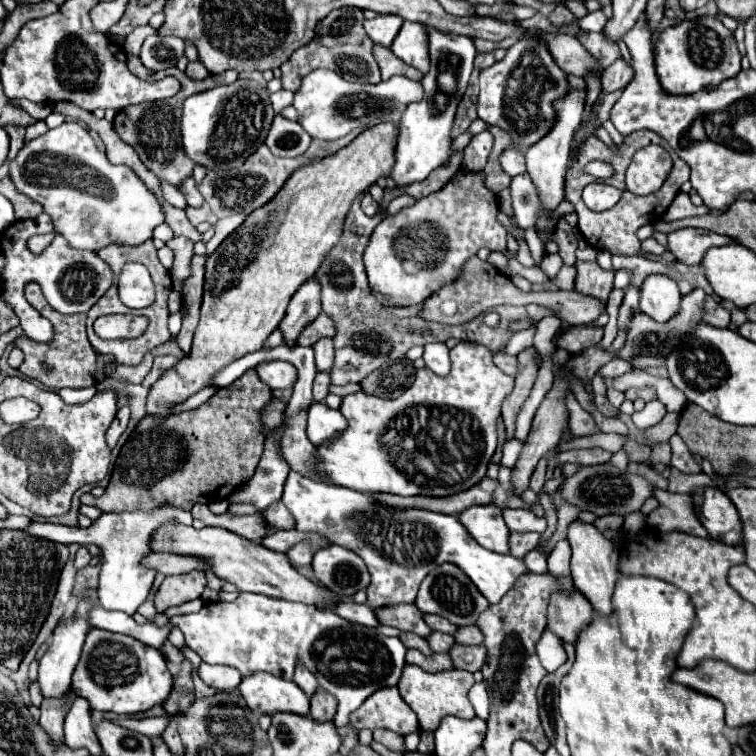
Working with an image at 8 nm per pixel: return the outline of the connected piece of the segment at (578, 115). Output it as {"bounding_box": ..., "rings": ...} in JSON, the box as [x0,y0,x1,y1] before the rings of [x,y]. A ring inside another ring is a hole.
{"bounding_box":[525,89,587,213],"rings":[[[569,89],[569,93],[565,97],[559,97],[553,103],[553,109],[557,111],[557,121],[553,123],[553,129],[549,129],[549,133],[545,137],[541,137],[541,141],[537,141],[535,145],[531,145],[525,153],[525,161],[527,161],[527,173],[533,179],[535,187],[539,189],[539,197],[543,207],[551,213],[565,197],[563,193],[563,183],[565,183],[565,173],[567,173],[567,165],[569,165],[569,155],[571,155],[571,141],[573,135],[577,131],[577,127],[583,121],[585,115],[585,103],[587,103],[587,89]]]}

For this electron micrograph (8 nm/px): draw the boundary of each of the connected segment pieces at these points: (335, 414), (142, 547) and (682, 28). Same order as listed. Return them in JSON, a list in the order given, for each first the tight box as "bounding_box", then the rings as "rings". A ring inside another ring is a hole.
[{"bounding_box":[307,403,349,447],"rings":[[[323,403],[311,405],[307,419],[307,437],[315,447],[323,445],[325,441],[331,441],[337,433],[343,433],[347,427],[349,423],[339,411],[329,409]]]},{"bounding_box":[23,505,193,615],"rings":[[[163,505],[163,507],[159,507],[155,511],[149,511],[149,513],[143,513],[143,511],[103,513],[87,529],[33,519],[23,531],[33,535],[33,537],[49,539],[49,541],[55,541],[55,543],[65,543],[65,545],[71,545],[71,543],[79,543],[79,545],[97,543],[99,547],[103,547],[103,575],[99,575],[99,587],[97,587],[99,603],[101,603],[103,609],[123,611],[127,615],[133,615],[139,609],[139,605],[147,599],[149,589],[151,589],[153,579],[155,579],[155,571],[141,567],[141,557],[151,551],[149,549],[149,535],[159,525],[163,525],[167,521],[179,521],[179,523],[191,525],[193,517],[191,517],[189,511],[181,511],[181,509],[175,509],[171,505]]]},{"bounding_box":[655,15,741,95],"rings":[[[701,15],[667,27],[655,43],[655,69],[663,89],[671,95],[689,95],[703,89],[713,89],[721,81],[735,77],[741,71],[741,53],[733,33],[711,15]]]}]

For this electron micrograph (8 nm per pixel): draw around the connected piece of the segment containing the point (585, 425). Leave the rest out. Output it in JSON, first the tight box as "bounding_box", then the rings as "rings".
{"bounding_box":[566,393,596,438],"rings":[[[569,393],[566,403],[570,412],[569,428],[573,438],[592,435],[596,423],[592,416],[580,406],[573,393]]]}

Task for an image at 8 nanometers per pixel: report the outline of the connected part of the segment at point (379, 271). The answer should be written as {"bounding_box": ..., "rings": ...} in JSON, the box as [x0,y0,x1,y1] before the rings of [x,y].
{"bounding_box":[363,169,509,307],"rings":[[[459,169],[441,191],[415,201],[415,205],[401,209],[393,217],[385,217],[369,237],[369,245],[363,253],[365,271],[369,275],[369,287],[379,303],[391,307],[409,307],[423,303],[437,289],[453,283],[461,277],[461,269],[469,257],[473,257],[481,247],[489,251],[507,251],[509,231],[499,223],[497,195],[485,185],[485,173],[465,173]]]}

